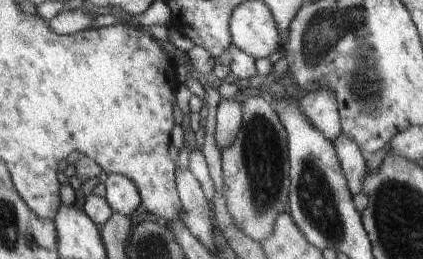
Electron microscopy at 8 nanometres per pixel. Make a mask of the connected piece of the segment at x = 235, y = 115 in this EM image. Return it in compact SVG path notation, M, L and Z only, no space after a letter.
M221 99L216 113L215 140L220 152L230 147L242 123L242 105L233 99Z

